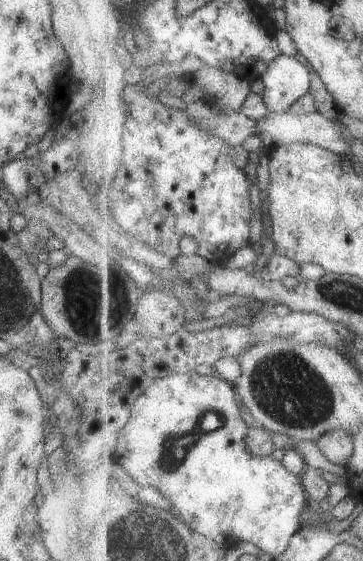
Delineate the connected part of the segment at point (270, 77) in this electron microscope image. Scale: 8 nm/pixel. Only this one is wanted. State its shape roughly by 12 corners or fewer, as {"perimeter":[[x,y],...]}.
{"perimeter":[[278,56],[263,77],[271,112],[312,88],[310,65]]}

